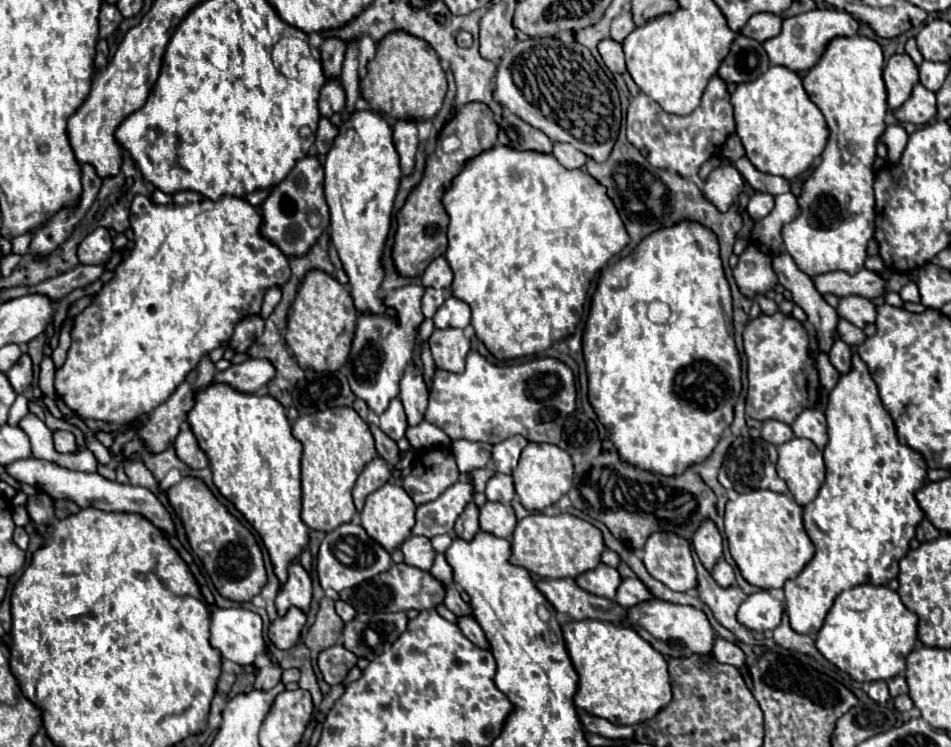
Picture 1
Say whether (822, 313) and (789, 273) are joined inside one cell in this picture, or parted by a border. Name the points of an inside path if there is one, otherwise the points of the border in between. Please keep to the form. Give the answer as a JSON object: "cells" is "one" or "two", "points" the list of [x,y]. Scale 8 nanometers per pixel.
{"cells":"one","points":[[823,312]]}

